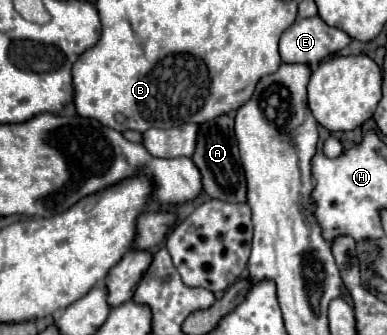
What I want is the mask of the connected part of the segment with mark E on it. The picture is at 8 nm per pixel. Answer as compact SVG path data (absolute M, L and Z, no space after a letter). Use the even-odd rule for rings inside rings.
M318 16L296 20L280 36L280 56L288 64L318 66L320 60L332 56L350 44L350 36L338 28L330 28Z

